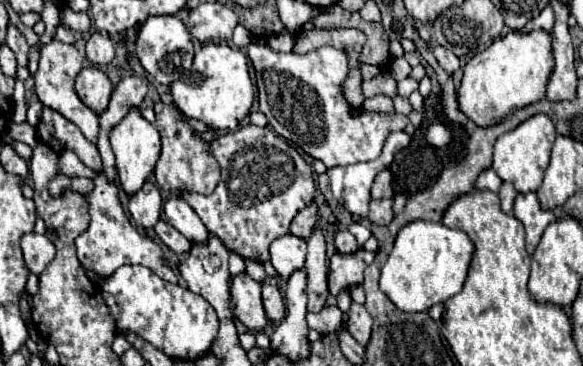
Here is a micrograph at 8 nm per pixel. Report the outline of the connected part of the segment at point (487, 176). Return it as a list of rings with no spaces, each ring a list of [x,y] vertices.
[[[488,168],[488,170],[484,170],[480,176],[478,176],[478,180],[476,180],[476,190],[490,190],[490,192],[498,192],[500,190],[500,184],[502,184],[502,180],[496,176],[496,172],[492,170],[492,168]]]

